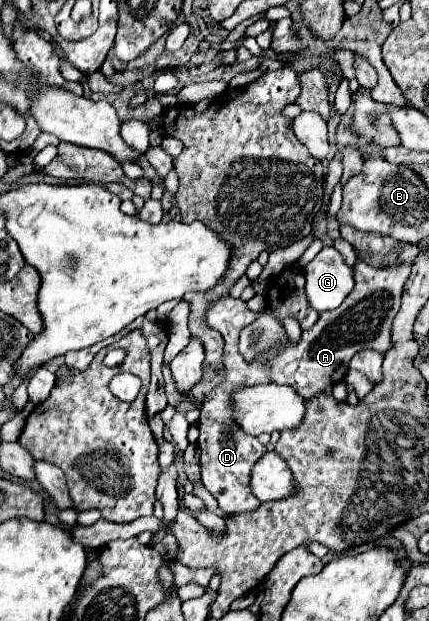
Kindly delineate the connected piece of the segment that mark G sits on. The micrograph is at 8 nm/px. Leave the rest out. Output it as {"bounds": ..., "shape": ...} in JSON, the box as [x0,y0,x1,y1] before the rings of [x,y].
{"bounds":[305,245,355,313],"shape":[[[329,245],[307,263],[305,279],[307,301],[319,313],[339,307],[355,285],[353,267],[349,267],[343,255]]]}

